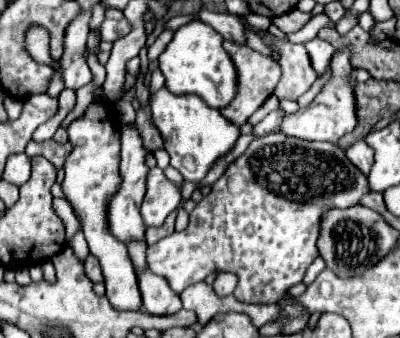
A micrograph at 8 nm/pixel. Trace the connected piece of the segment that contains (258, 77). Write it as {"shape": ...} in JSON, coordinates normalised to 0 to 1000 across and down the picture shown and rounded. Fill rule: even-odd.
{"shape":[[[560,124],[560,142],[565,142],[565,154],[580,166],[580,178],[585,178],[585,189],[590,189],[590,201],[595,201],[595,278],[590,278],[590,290],[580,296],[580,308],[570,308],[570,320],[555,320],[550,331],[575,355],[575,361],[585,361],[590,373],[605,373],[655,308],[660,308],[660,296],[685,272],[685,260],[690,260],[690,249],[695,249],[695,237],[700,237],[700,225],[705,225],[705,213],[700,213],[700,195],[695,195],[695,183],[685,183],[680,172],[670,172],[670,166],[660,166],[660,160],[650,160],[650,154],[630,154],[630,148],[620,148],[620,136],[600,136],[600,130],[590,130],[590,124]]]}

